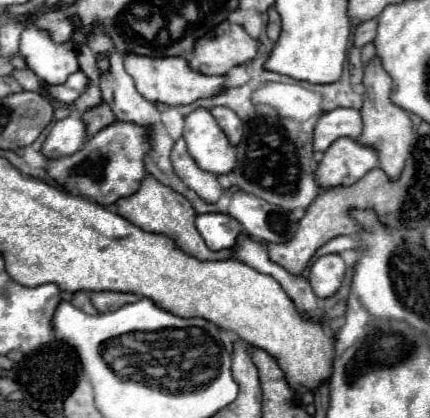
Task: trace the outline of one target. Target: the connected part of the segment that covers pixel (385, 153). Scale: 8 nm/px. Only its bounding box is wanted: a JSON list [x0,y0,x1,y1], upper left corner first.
[361,55,413,179]

